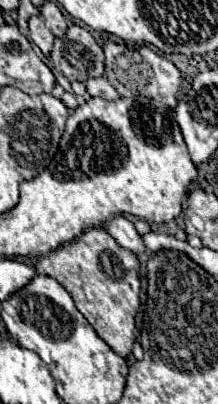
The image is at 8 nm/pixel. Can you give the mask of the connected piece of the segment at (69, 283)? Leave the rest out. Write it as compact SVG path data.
M102 228L88 230L78 242L56 248L48 256L42 256L36 264L36 272L44 272L58 280L72 296L76 308L90 322L96 334L122 358L132 352L134 344L134 318L140 306L140 262L136 254L124 250Z

